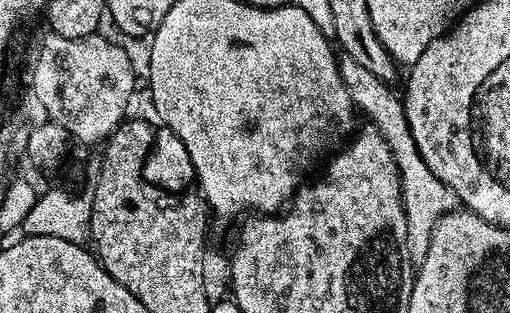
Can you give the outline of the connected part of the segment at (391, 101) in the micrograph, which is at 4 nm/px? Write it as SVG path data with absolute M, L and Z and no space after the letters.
M345 55L338 57L338 70L344 79L344 87L348 87L348 95L354 101L359 110L366 112L366 117L373 129L384 139L388 145L388 151L392 153L392 159L398 168L398 178L402 188L402 202L404 203L404 215L408 227L408 251L410 260L420 263L430 246L432 231L436 223L448 212L455 208L456 198L453 191L448 188L432 171L428 171L428 163L420 159L416 151L416 143L412 139L412 133L408 127L406 112L402 106L403 98L398 97L390 90L387 82L376 79L372 71L367 71L356 59Z

